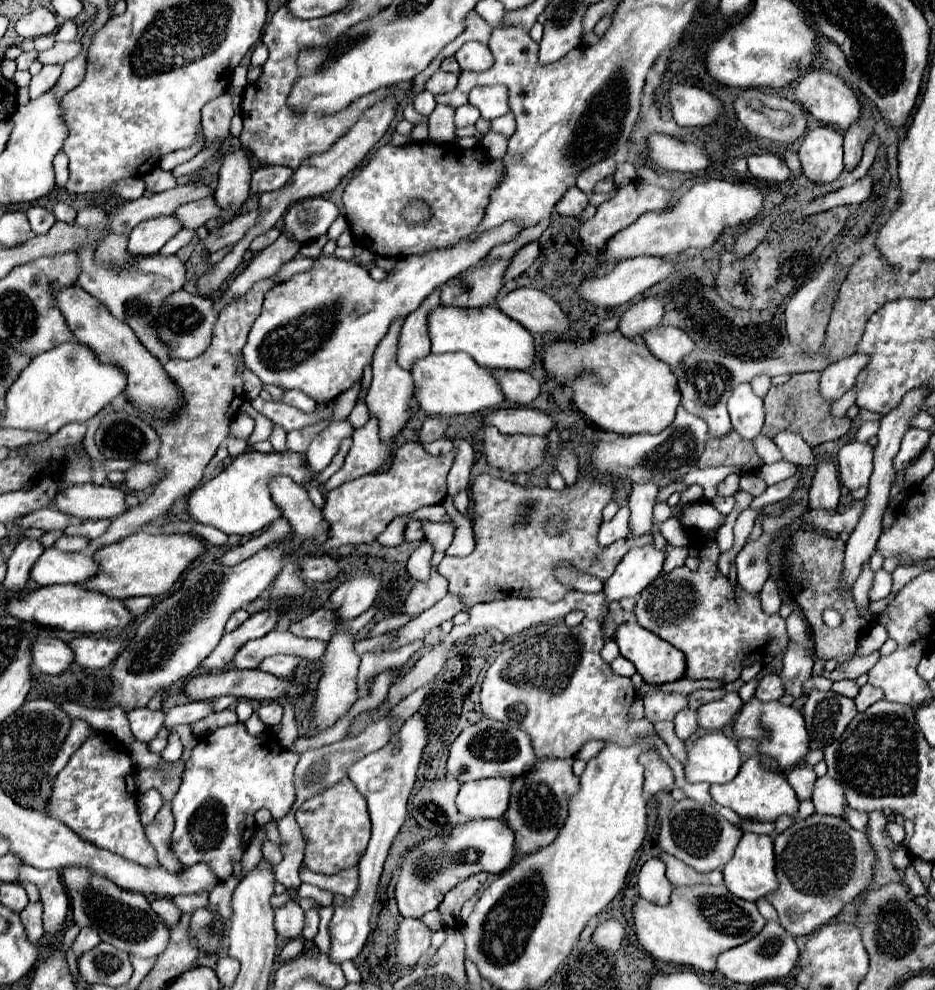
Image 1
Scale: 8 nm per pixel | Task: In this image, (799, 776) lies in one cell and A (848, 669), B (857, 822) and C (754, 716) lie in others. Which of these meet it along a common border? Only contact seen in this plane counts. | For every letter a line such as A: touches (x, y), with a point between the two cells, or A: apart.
A: apart
B: apart
C: touches (794, 767)

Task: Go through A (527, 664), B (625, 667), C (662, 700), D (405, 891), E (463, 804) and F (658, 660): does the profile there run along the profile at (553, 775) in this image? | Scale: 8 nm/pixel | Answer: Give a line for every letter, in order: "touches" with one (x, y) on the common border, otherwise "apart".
A: touches (555, 757)
B: apart
C: apart
D: touches (511, 831)
E: touches (509, 798)
F: apart

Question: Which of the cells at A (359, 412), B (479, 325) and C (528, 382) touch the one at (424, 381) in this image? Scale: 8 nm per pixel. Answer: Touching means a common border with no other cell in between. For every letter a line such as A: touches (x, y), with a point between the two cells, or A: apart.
A: apart
B: touches (466, 354)
C: touches (499, 386)

